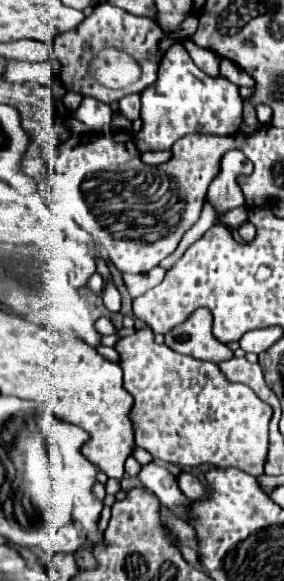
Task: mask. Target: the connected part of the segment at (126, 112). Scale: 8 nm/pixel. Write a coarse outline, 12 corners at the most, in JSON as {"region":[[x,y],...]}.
{"region":[[130,94],[119,110],[130,122],[140,118],[140,96]]}

